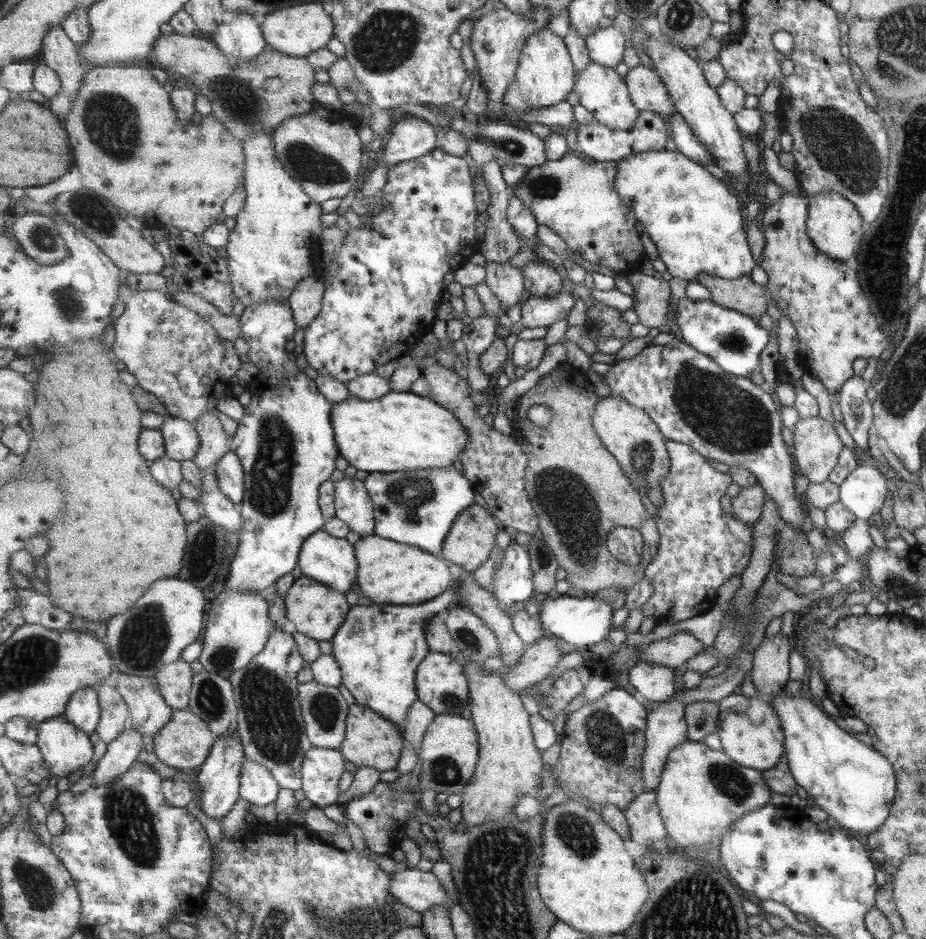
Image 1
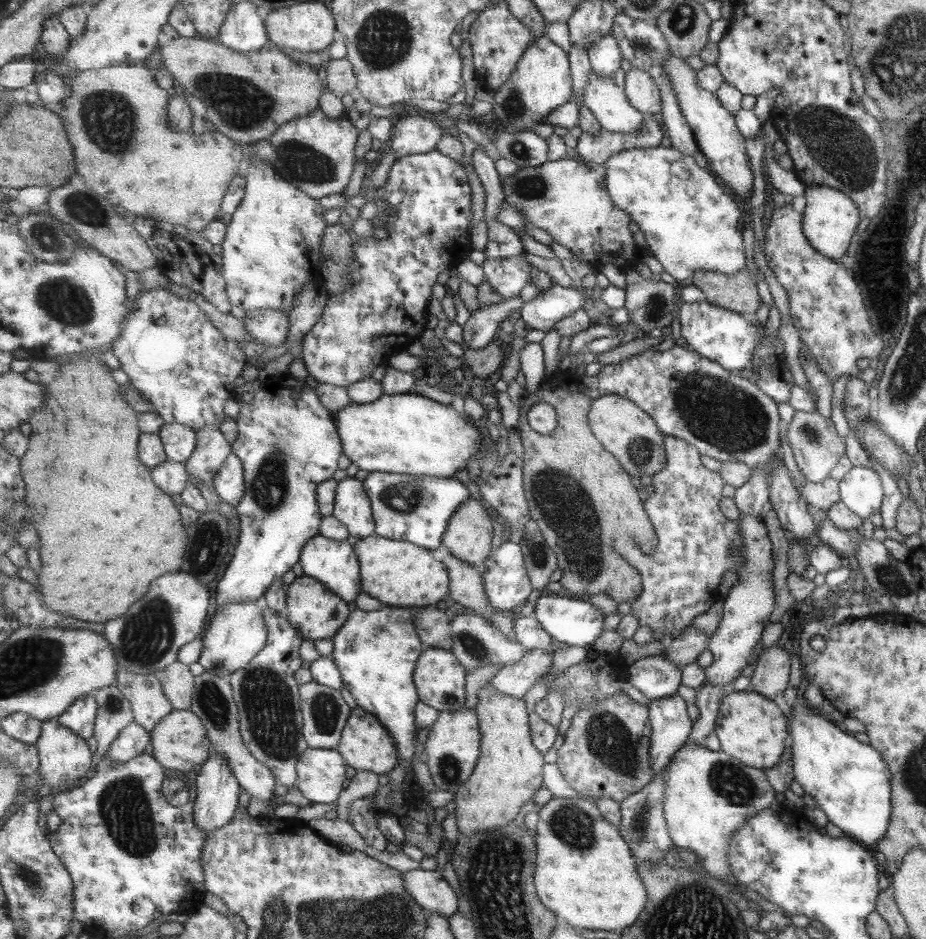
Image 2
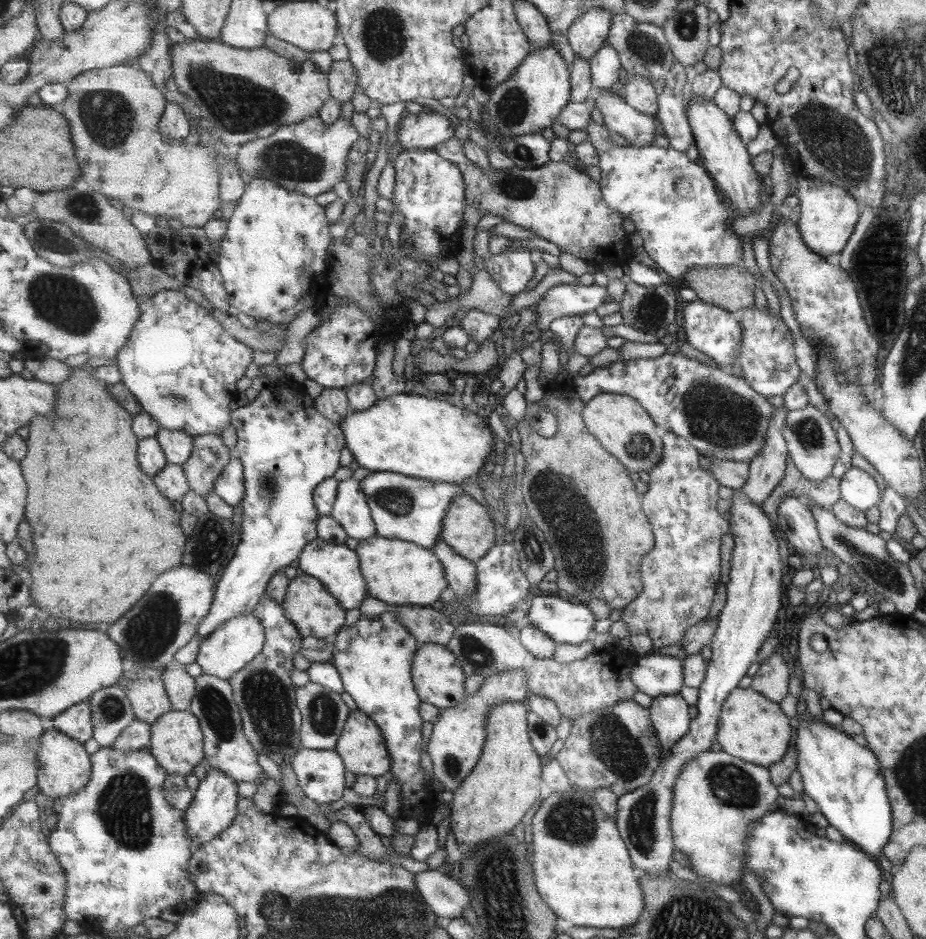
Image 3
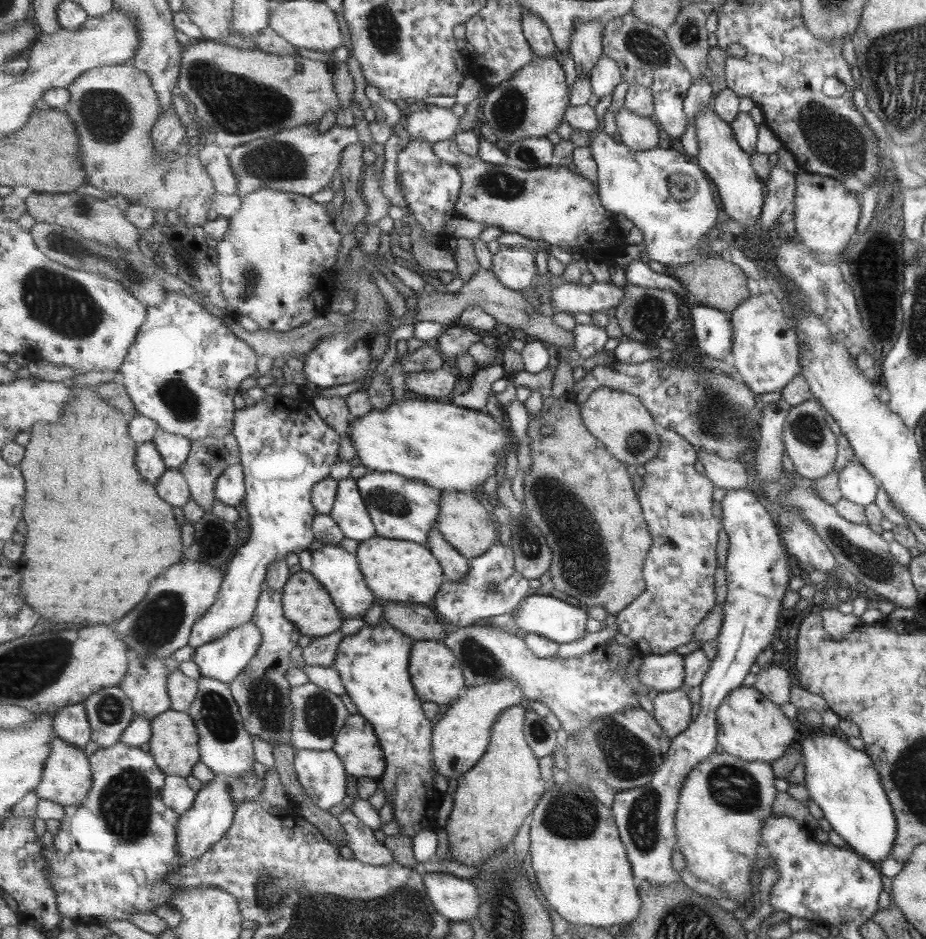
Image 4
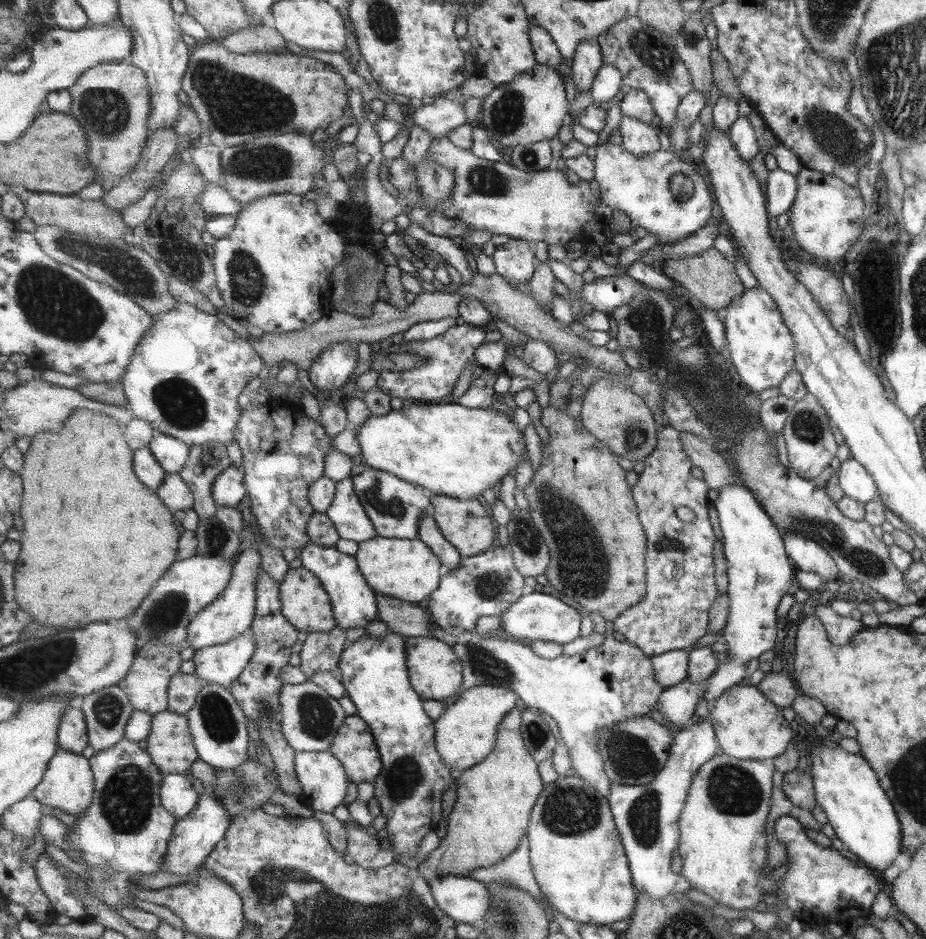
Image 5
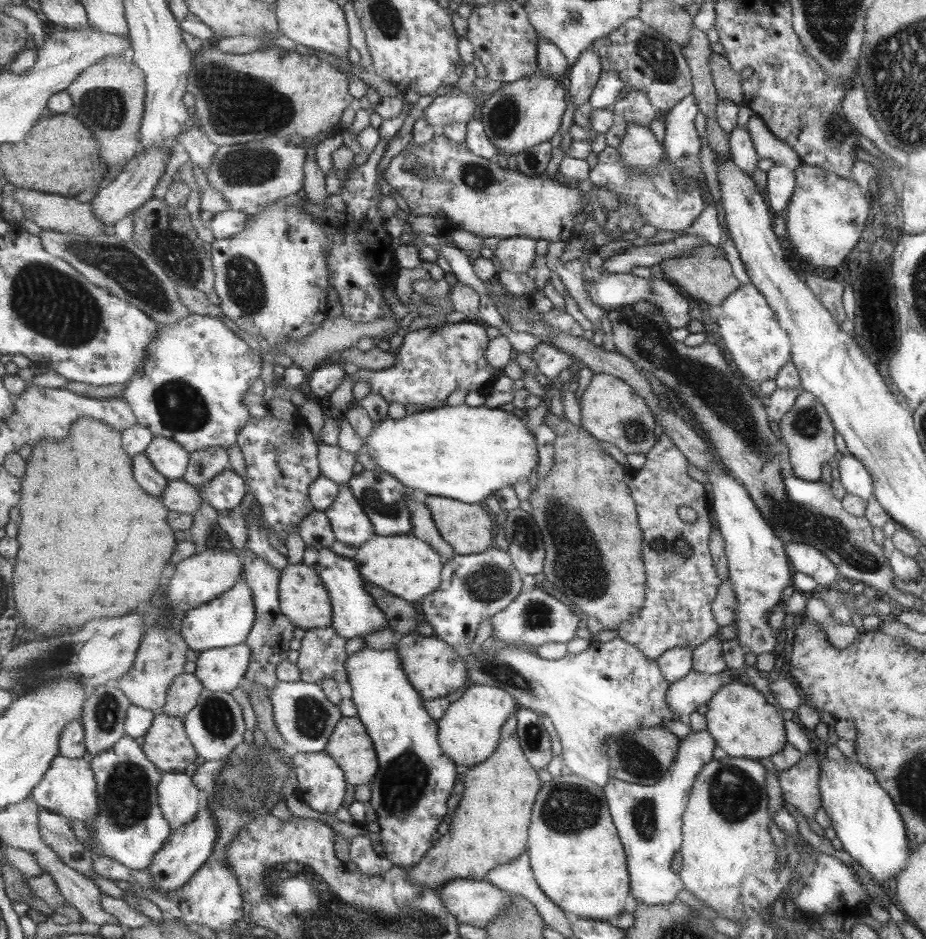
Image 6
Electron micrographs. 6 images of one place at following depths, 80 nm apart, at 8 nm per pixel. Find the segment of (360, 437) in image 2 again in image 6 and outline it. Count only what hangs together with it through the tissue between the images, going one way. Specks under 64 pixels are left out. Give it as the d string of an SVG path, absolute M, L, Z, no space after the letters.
M465 404L437 409L423 409L403 419L377 422L373 434L365 440L364 451L375 460L378 468L397 477L405 486L426 492L428 496L445 496L467 504L484 504L489 496L503 488L527 480L540 464L536 433L527 428L522 413L509 407L471 407Z

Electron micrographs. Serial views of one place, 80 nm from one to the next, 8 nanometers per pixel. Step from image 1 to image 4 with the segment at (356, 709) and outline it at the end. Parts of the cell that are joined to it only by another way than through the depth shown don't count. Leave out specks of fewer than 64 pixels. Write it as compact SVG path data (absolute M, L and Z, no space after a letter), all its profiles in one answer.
M358 712L348 717L332 748L356 779L379 780L387 768L384 749L373 725Z

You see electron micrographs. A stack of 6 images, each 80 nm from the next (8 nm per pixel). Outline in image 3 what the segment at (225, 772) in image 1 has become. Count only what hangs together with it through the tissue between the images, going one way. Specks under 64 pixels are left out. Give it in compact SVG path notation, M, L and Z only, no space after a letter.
M208 765L206 769L207 775L200 780L193 803L186 811L187 814L185 814L187 833L193 839L192 844L194 844L195 848L209 843L217 835L227 831L239 815L238 804L240 797L239 792L237 792L237 781L214 766Z

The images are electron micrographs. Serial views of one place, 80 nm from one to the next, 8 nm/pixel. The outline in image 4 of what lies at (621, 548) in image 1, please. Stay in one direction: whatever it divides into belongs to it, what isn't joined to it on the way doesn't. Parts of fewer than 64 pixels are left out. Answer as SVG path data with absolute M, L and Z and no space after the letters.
M663 427L659 429L659 442L661 442L661 450L657 454L656 459L651 460L651 462L643 466L645 473L642 476L642 486L638 491L641 510L643 510L643 516L648 521L648 527L653 537L653 546L649 551L646 565L644 566L644 577L646 578L647 588L638 600L635 600L624 611L616 615L616 623L618 625L618 632L630 637L634 646L639 640L644 640L650 646L651 653L666 655L673 652L675 648L679 648L683 644L689 644L691 640L694 640L697 627L710 613L713 604L716 603L715 594L713 594L713 572L715 572L715 566L717 566L717 562L715 562L715 542L717 542L717 533L721 531L722 526L713 518L713 491L715 490L713 481L705 472L699 473L697 472L697 468L695 468L695 464L700 461L699 455L697 455L697 448L691 445L688 440L685 440L685 437L681 436L680 433Z

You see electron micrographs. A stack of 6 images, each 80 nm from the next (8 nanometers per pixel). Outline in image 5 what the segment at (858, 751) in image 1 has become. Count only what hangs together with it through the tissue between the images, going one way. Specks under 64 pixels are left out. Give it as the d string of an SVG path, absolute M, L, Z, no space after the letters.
M822 744L813 745L811 755L808 751L807 757L813 781L813 798L826 815L835 837L865 868L882 874L901 853L901 830L895 810L879 786L871 765L863 756L849 754L838 745L835 749Z

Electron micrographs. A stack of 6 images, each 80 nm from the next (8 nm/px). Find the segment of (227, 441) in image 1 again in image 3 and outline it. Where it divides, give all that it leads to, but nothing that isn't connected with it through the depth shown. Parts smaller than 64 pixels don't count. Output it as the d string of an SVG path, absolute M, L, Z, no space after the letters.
M219 434L196 436L194 443L193 455L183 468L190 488L206 499L235 453Z

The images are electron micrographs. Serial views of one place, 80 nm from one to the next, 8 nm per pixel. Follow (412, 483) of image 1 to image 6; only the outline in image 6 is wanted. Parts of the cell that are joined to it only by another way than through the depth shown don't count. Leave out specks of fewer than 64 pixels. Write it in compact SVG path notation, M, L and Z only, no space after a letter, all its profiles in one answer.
M381 468L363 470L355 475L348 485L352 488L353 494L360 501L361 506L368 513L376 528L376 534L381 536L408 535L412 533L413 523L410 510L406 503L408 492L400 480L391 473L387 473Z

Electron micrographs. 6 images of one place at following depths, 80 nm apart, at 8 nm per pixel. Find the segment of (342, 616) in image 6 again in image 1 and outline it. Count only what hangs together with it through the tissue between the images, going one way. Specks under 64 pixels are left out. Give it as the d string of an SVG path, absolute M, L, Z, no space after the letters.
M324 528L311 535L304 544L300 554L299 568L305 576L329 585L333 590L347 594L357 581L359 572L358 558L354 544L346 539L331 536Z

